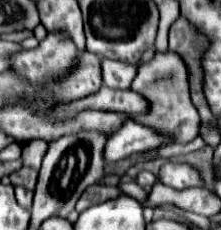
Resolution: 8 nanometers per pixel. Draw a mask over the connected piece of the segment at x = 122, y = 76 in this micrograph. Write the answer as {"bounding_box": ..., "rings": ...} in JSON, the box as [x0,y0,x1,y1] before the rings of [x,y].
{"bounding_box":[101,59,137,89],"rings":[[[101,59],[101,71],[103,71],[103,83],[107,87],[119,87],[119,89],[129,89],[137,67],[135,65],[125,65],[121,61],[113,59]]]}

